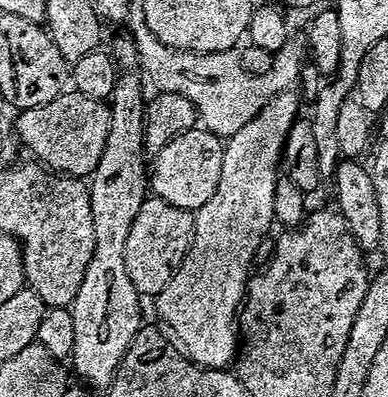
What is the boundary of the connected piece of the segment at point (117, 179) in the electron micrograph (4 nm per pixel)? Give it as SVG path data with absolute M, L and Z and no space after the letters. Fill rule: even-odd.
M120 75L115 79L108 100L108 123L103 150L88 177L86 197L90 203L94 246L90 250L90 261L86 264L76 294L68 305L72 340L68 360L74 363L74 372L78 376L113 377L127 355L126 347L138 328L134 307L140 301L140 296L120 267L119 244L124 230L130 227L134 219L134 211L142 205L148 192L148 168L144 160L142 164L141 150L141 146L144 146L141 132L144 88L135 80Z

